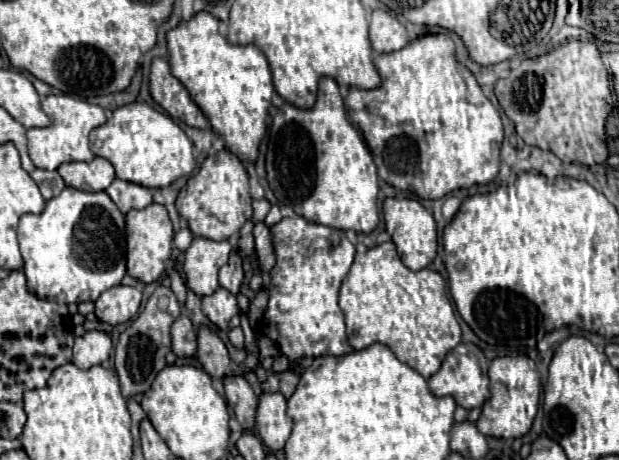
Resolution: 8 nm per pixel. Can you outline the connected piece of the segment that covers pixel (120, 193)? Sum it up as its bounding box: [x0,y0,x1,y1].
[107,179,153,213]

